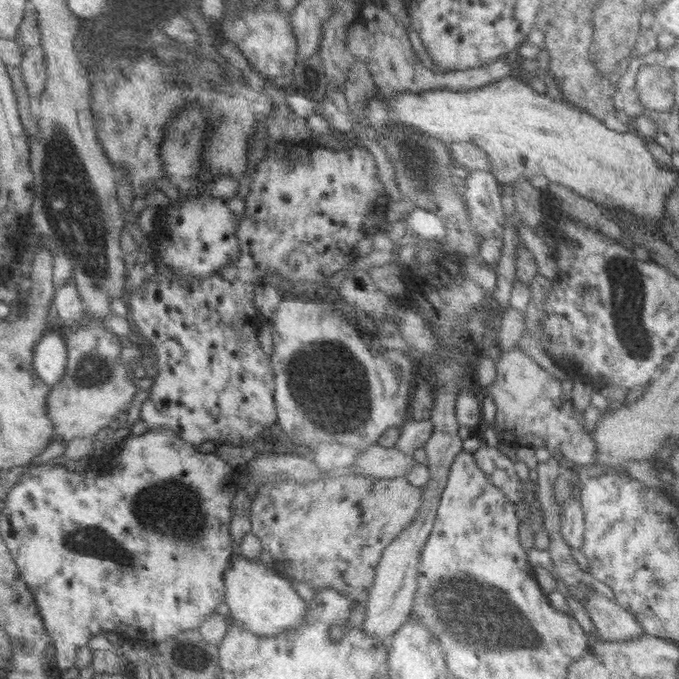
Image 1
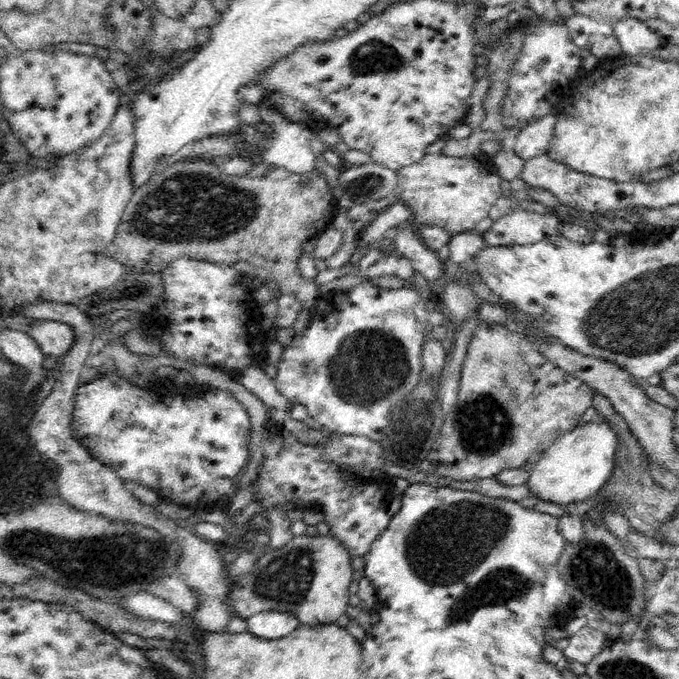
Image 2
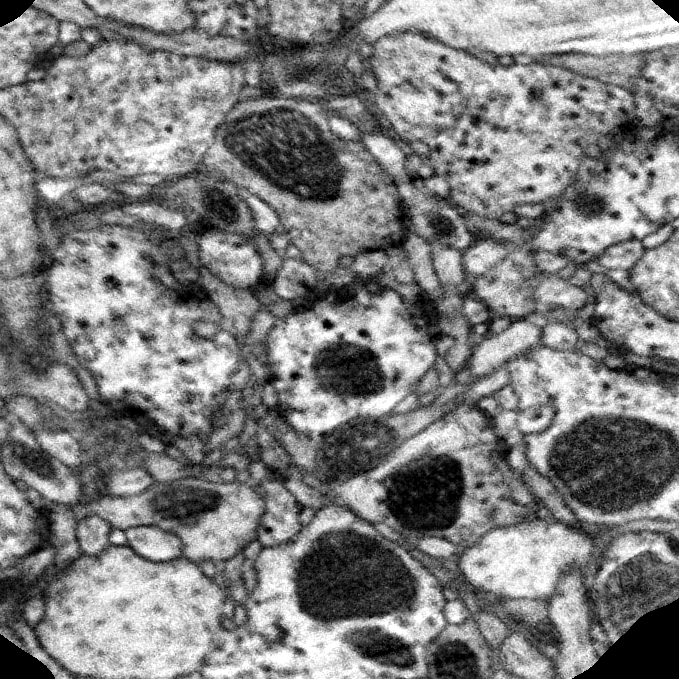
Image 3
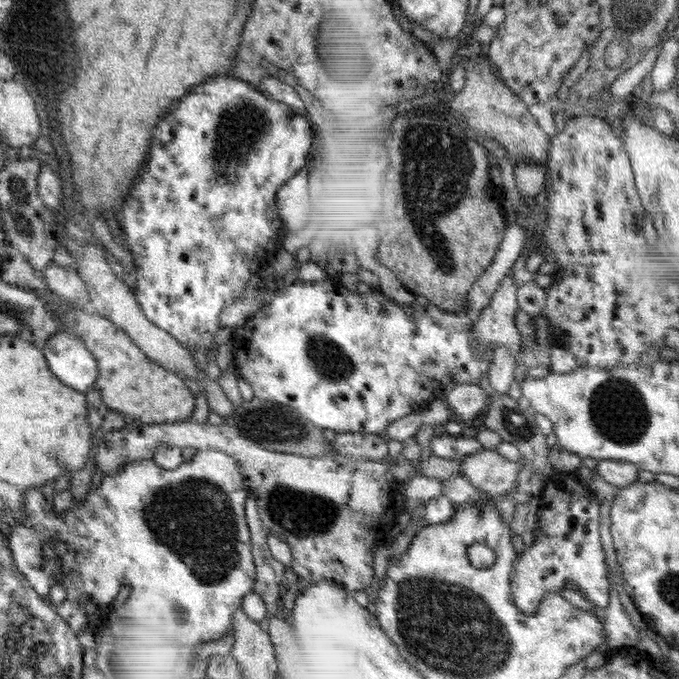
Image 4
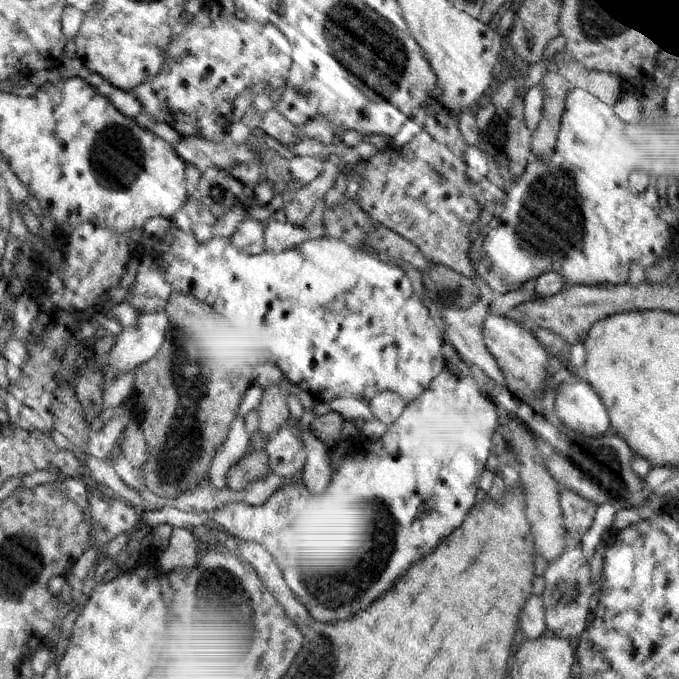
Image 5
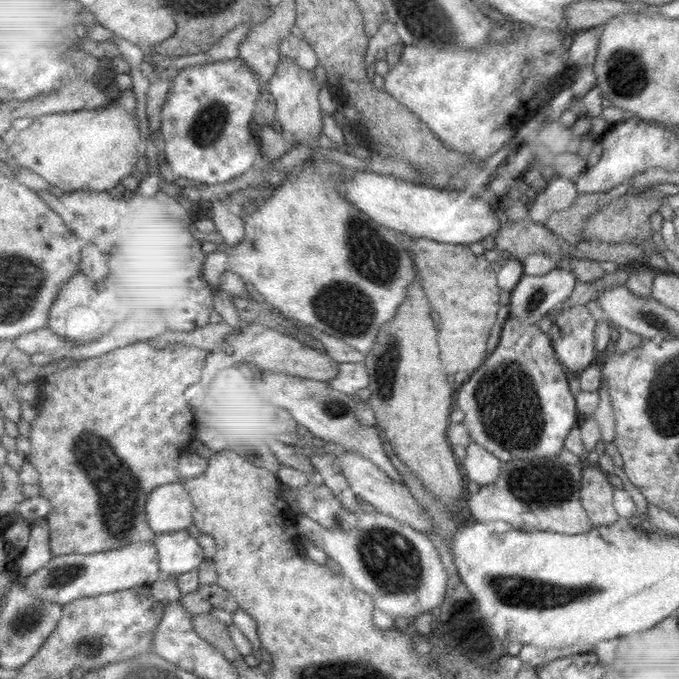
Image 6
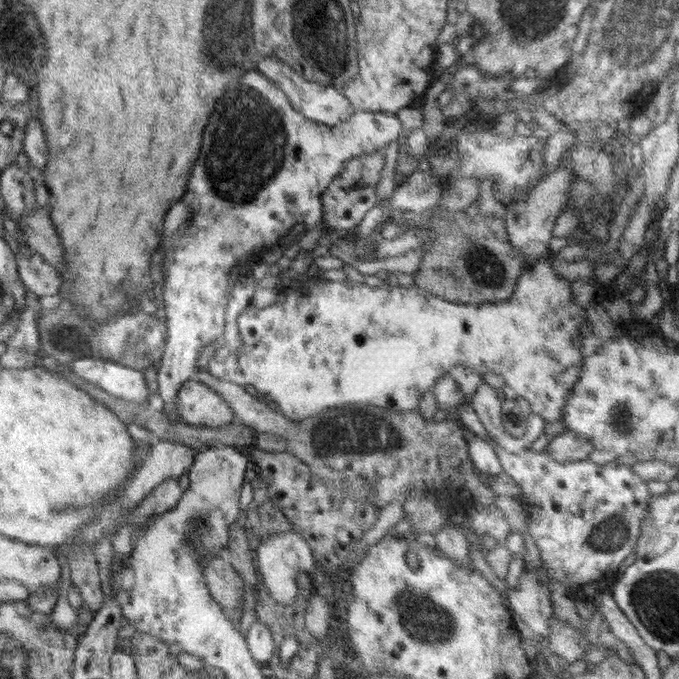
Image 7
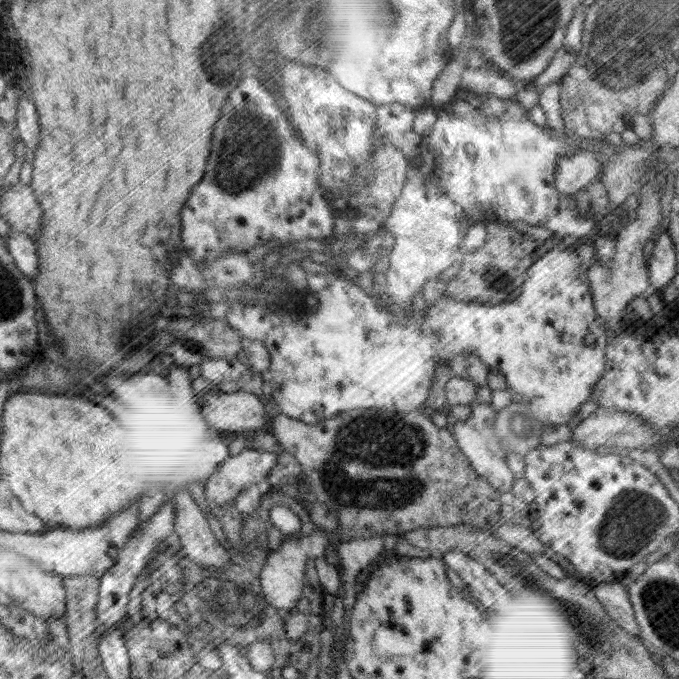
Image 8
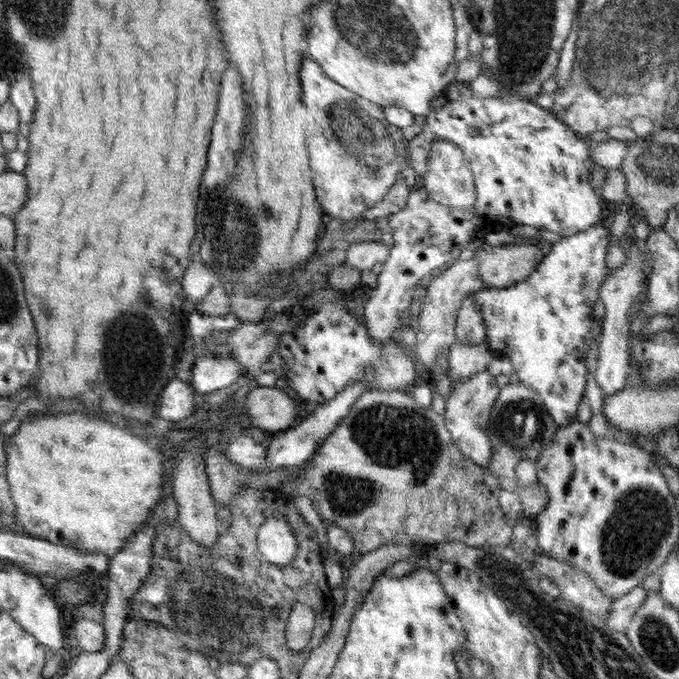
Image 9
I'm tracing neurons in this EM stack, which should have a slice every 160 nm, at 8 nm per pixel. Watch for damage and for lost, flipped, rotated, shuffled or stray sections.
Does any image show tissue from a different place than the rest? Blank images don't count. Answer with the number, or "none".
6

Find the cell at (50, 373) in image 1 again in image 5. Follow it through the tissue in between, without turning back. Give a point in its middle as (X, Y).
(578, 407)

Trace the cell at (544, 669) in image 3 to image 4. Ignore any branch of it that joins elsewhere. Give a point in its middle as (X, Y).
(259, 665)

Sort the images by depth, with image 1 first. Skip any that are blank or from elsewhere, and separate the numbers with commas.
1, 2, 3, 4, 5, 7, 8, 9

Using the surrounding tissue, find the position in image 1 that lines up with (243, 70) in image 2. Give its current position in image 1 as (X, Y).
(561, 156)

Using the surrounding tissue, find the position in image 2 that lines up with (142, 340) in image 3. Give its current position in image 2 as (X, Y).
(178, 440)

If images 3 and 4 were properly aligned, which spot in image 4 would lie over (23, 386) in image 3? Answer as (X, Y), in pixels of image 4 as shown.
(65, 150)

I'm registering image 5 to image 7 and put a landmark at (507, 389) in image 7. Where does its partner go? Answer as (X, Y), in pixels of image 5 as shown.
(206, 221)

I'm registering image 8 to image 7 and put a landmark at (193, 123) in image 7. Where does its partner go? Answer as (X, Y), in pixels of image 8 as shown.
(193, 130)

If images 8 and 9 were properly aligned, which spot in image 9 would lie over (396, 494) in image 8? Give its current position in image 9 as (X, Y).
(395, 491)

